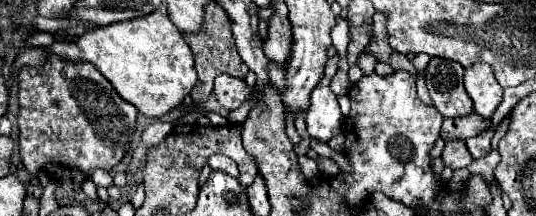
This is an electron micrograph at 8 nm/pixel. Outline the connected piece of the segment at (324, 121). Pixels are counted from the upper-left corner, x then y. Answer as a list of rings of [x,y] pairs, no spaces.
[[[335,56],[327,62],[325,78],[321,78],[321,82],[311,92],[311,106],[305,116],[307,132],[321,142],[327,142],[335,134],[341,134],[341,130],[343,130],[343,114],[339,110],[337,96],[333,94],[333,90],[329,86],[331,78],[337,72],[337,60],[339,58]]]

